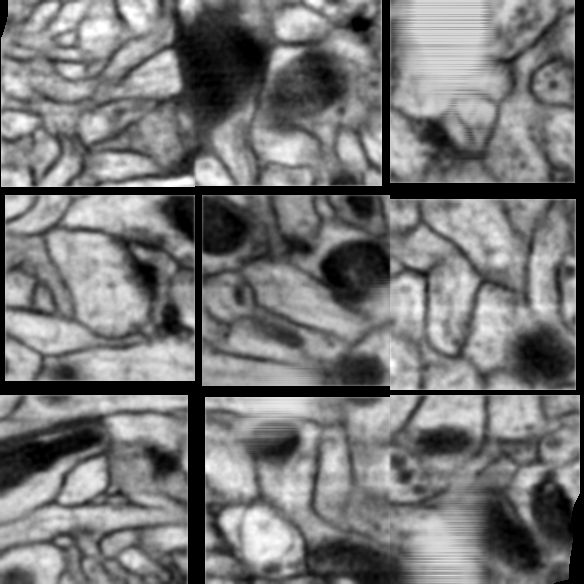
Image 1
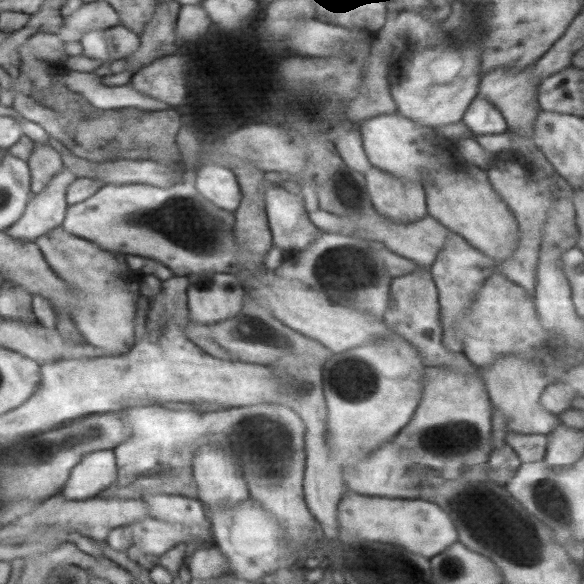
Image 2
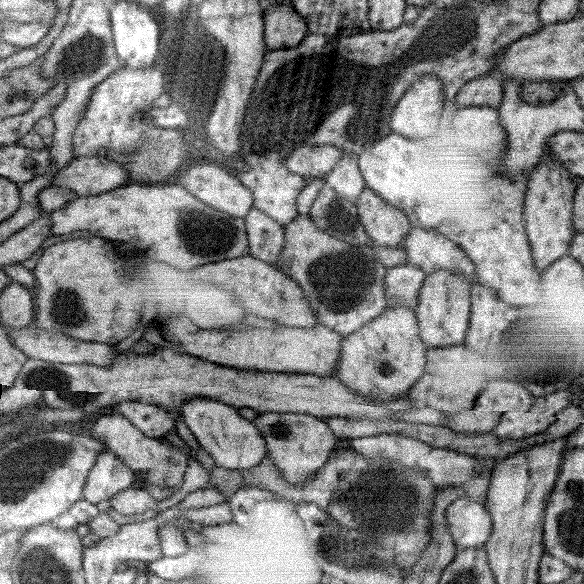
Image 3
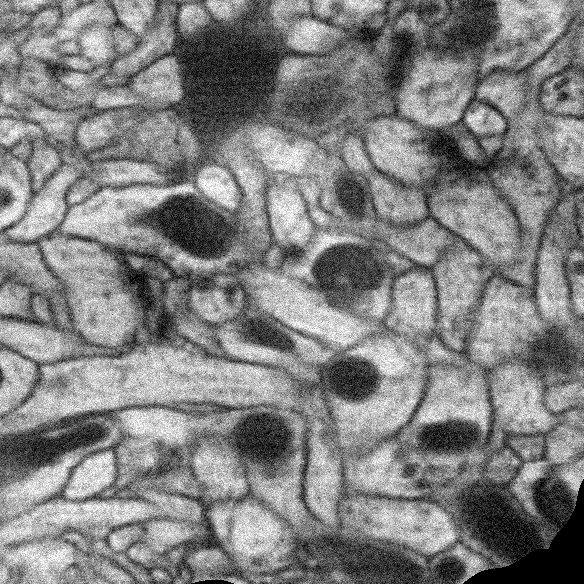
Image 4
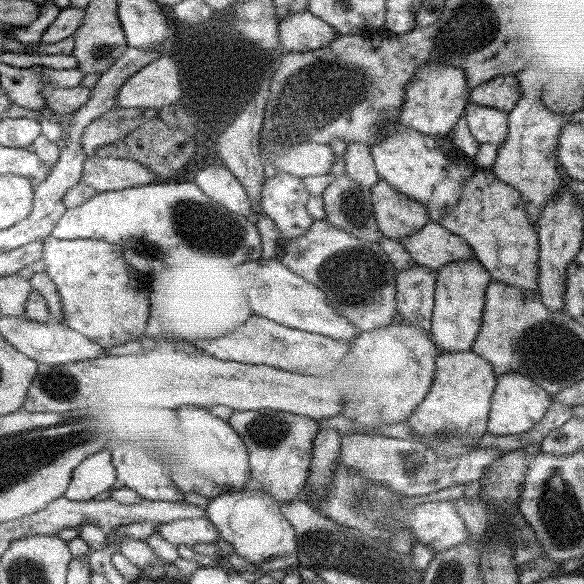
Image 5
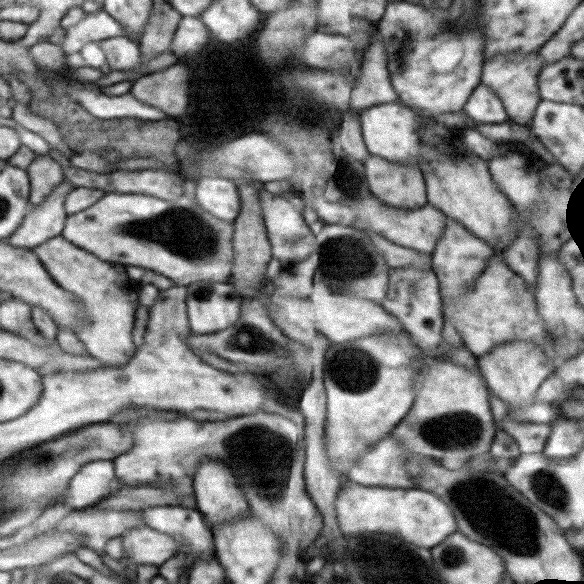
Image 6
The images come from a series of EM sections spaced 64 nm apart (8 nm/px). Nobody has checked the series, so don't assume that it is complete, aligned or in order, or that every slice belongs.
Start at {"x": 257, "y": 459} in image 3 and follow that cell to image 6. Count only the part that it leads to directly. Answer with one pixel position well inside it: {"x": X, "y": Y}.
{"x": 217, "y": 488}

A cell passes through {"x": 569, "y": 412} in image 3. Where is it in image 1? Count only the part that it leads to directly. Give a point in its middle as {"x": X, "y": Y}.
{"x": 560, "y": 449}

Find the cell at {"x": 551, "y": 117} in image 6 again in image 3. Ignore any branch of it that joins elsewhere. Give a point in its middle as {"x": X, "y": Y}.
{"x": 583, "y": 156}

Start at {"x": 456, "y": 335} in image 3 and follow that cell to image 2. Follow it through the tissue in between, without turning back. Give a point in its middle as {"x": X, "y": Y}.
{"x": 460, "y": 270}

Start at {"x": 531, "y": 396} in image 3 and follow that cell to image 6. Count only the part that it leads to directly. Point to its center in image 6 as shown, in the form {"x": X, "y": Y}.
{"x": 514, "y": 371}

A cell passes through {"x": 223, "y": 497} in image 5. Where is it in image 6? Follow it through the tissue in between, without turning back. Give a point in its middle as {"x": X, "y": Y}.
{"x": 250, "y": 553}

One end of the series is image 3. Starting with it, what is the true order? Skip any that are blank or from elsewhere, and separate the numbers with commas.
3, 5, 1, 4, 2, 6

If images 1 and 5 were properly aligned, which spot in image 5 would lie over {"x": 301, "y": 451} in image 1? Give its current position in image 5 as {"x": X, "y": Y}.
{"x": 291, "y": 444}

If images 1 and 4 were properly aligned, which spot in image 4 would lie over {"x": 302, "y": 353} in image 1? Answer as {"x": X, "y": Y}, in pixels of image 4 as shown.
{"x": 295, "y": 357}

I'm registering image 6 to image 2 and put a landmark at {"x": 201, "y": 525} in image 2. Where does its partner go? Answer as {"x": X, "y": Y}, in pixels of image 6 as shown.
{"x": 201, "y": 535}

